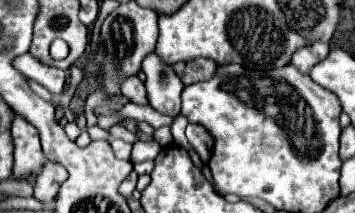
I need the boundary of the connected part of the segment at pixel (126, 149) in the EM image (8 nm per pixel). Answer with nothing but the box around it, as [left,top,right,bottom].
[110,140,132,160]

